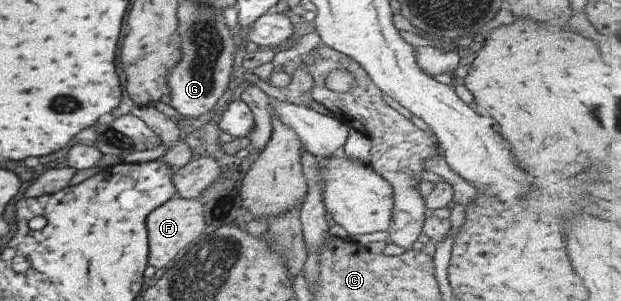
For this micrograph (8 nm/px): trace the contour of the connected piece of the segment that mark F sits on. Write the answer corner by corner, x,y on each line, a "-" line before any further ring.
173,196
146,216
145,226
148,241
147,264
163,268
171,263
177,252
193,242
206,229
203,205
195,199

